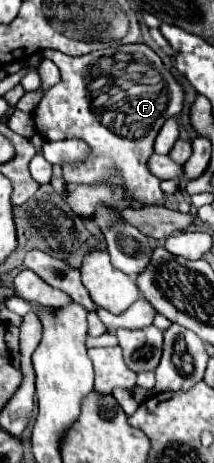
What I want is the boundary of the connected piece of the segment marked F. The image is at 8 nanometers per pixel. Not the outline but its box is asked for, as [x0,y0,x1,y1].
[33,43,183,205]

